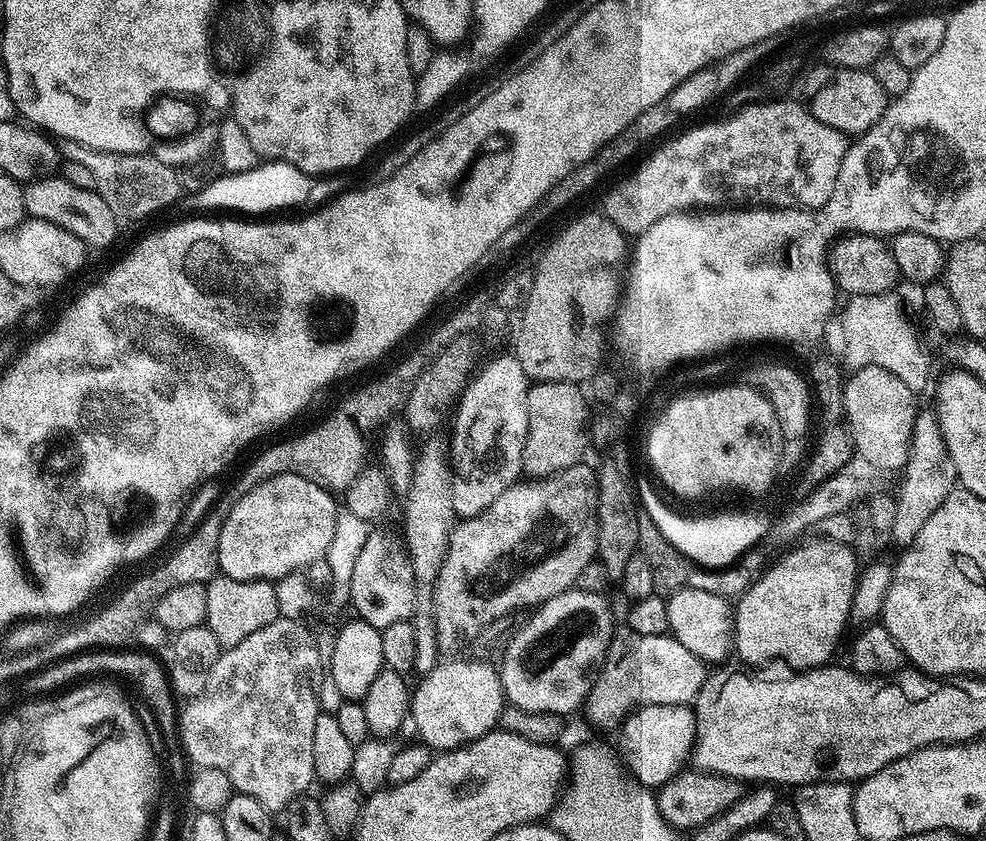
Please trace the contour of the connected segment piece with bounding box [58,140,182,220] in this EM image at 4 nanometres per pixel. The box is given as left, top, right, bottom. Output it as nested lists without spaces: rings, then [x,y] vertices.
[[[60,140],[60,155],[64,160],[78,162],[87,166],[94,178],[94,191],[114,210],[117,217],[128,220],[144,220],[163,208],[168,208],[176,199],[181,199],[180,180],[176,177],[177,169],[158,162],[152,154],[135,152],[118,154],[117,152],[99,152],[82,146],[78,142]]]

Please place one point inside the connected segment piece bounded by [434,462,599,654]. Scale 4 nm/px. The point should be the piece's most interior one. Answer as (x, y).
(488, 571)

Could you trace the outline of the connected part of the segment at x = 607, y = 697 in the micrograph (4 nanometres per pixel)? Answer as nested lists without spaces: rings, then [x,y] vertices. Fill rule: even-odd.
[[[617,631],[582,708],[588,711],[588,720],[594,727],[616,730],[637,708],[651,704],[691,705],[702,690],[705,675],[704,661],[690,654],[671,634],[655,636]]]

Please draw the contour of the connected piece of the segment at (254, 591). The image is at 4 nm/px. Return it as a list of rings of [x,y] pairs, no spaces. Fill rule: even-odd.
[[[217,574],[206,585],[206,627],[218,638],[221,649],[233,648],[242,642],[242,638],[250,638],[254,630],[262,630],[262,626],[270,626],[270,622],[281,619],[278,610],[278,594],[276,585],[270,580],[235,580],[223,574]]]

